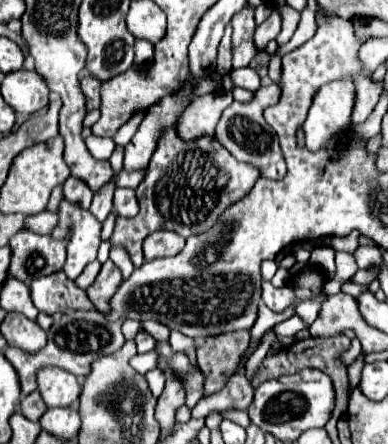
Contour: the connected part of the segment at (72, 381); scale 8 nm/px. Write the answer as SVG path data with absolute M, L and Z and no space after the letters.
M46 366L38 370L38 392L48 408L74 404L80 396L80 390L82 386L78 378L62 368Z

